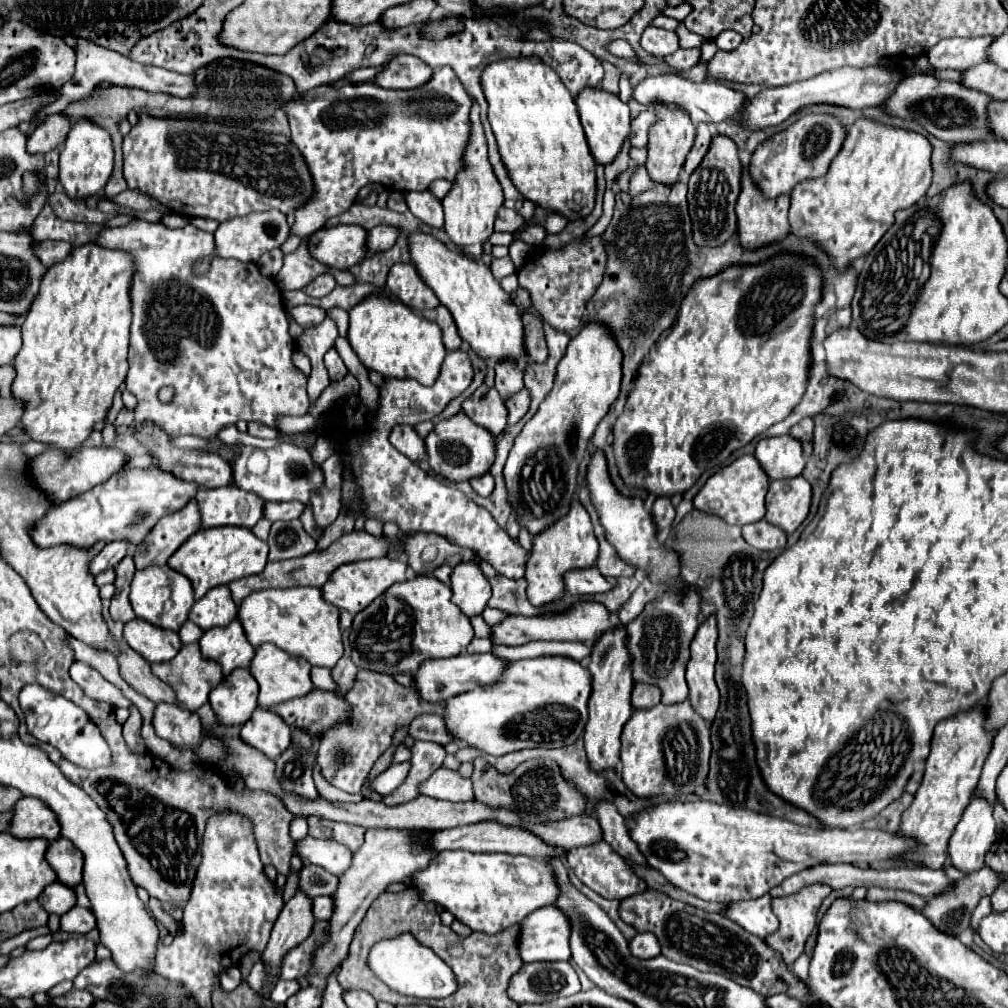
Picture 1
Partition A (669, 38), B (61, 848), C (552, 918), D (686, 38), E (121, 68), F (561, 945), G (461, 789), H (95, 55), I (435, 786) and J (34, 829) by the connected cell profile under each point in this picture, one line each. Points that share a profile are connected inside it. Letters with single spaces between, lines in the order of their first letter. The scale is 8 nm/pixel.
A
B
C F
D
E H
G I
J

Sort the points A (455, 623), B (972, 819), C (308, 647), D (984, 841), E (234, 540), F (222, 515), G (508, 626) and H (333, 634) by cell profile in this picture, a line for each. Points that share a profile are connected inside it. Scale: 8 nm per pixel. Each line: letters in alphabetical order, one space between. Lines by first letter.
A
B D
C H
E
F
G

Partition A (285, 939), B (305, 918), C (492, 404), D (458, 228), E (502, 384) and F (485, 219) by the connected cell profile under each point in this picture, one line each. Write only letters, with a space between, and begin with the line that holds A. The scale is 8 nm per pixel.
A B
C
D F
E

